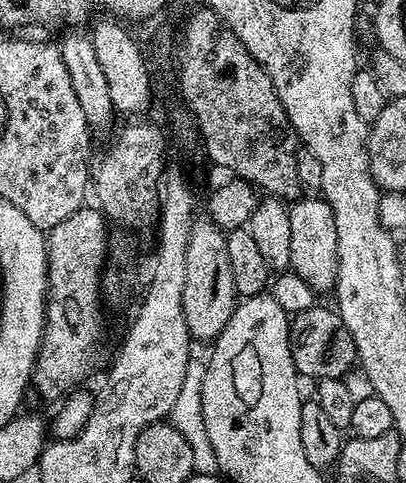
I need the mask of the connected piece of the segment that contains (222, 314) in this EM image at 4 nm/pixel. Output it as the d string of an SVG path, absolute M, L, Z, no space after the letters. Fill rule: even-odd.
M195 217L188 240L188 276L182 301L191 339L213 340L226 327L226 321L229 320L231 309L236 302L235 295L228 289L230 287L232 276L228 268L226 234L218 229L213 218Z

